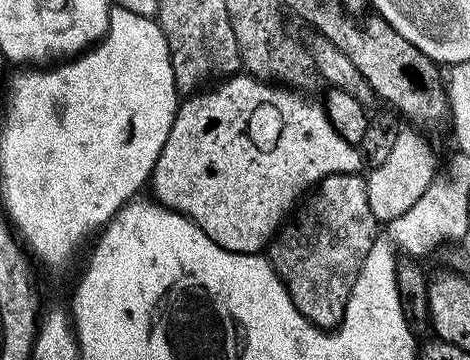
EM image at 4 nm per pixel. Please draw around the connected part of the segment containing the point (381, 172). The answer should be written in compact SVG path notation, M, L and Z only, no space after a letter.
M398 132L388 158L367 173L369 202L377 221L392 223L411 211L411 207L419 203L419 195L427 191L437 176L437 157L433 154L432 147L417 133Z

